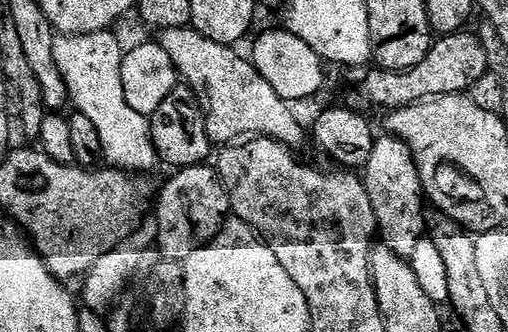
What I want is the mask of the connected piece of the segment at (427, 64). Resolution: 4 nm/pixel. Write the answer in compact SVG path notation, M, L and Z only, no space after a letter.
M467 32L442 34L432 44L429 55L425 55L425 59L421 59L421 63L417 63L417 67L409 67L405 71L372 68L372 73L364 75L359 89L348 91L347 101L345 101L346 108L356 111L362 109L390 111L404 109L429 97L467 93L473 87L473 83L477 83L477 79L481 79L481 75L489 72L485 47L474 32Z

